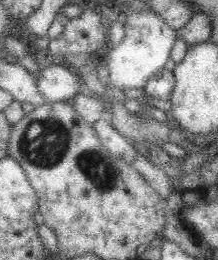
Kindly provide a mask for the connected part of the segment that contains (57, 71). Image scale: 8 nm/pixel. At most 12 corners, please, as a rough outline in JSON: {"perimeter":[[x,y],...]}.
{"perimeter":[[45,59],[37,88],[46,102],[70,102],[82,80]]}

